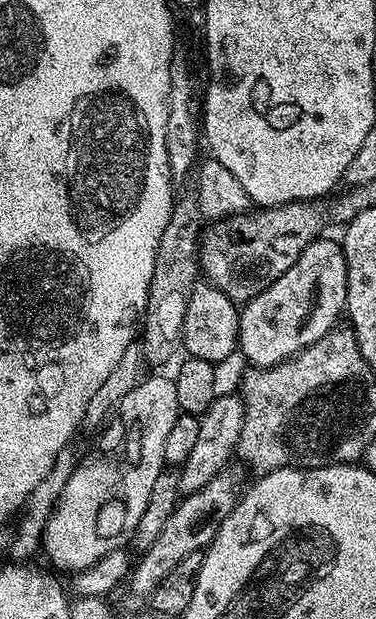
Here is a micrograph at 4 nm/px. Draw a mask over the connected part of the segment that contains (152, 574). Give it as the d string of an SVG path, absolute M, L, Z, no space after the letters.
M237 464L227 465L216 475L216 479L212 479L212 483L204 483L204 487L200 487L200 491L185 494L179 500L172 515L168 515L168 523L164 523L164 528L156 538L156 543L149 545L139 556L142 558L139 561L137 558L136 564L133 566L128 578L128 586L130 585L131 591L136 596L148 599L156 591L156 587L160 587L160 583L164 583L164 578L172 572L172 567L176 567L176 563L182 562L188 555L205 550L206 546L210 544L216 535L218 524L222 522L222 518L233 511L243 492L243 466Z

